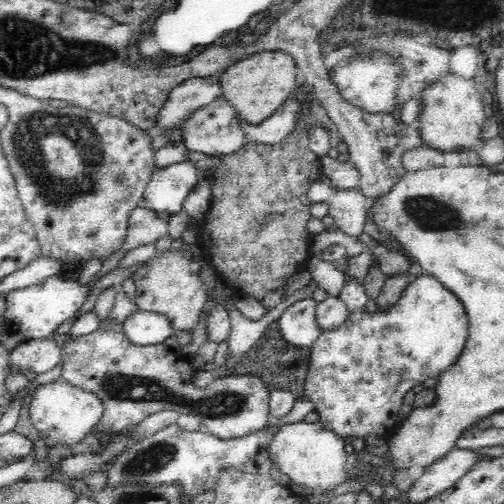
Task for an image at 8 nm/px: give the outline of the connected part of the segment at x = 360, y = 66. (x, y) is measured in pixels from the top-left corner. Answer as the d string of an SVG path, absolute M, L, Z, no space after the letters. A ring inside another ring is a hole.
M384 59L376 63L352 63L347 67L340 65L329 71L348 102L361 106L368 112L395 112L392 108L392 92L396 82L396 69L388 67Z

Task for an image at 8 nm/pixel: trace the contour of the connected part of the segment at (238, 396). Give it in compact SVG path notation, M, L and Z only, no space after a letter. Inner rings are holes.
M115 330L95 332L76 339L60 339L61 352L61 379L78 388L88 391L102 403L102 414L96 426L112 436L130 435L136 432L141 422L149 416L159 412L173 410L181 414L193 414L200 420L203 430L219 439L240 438L263 429L268 414L268 390L264 382L252 375L233 373L224 376L217 382L210 383L207 387L197 387L192 384L194 368L186 360L180 360L172 350L163 344L152 346L136 346L125 340L121 332Z

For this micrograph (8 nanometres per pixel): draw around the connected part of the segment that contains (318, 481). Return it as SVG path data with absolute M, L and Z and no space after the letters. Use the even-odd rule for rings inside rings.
M320 421L287 423L275 428L266 446L272 466L296 483L318 492L330 492L343 480L343 470L349 456L344 452L344 438L328 430Z

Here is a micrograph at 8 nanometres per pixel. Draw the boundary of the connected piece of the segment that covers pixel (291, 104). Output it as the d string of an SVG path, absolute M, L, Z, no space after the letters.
M290 96L284 106L278 107L268 118L260 124L253 125L242 118L238 118L238 129L242 131L245 142L274 145L278 144L297 126L295 119L300 108L301 97Z

